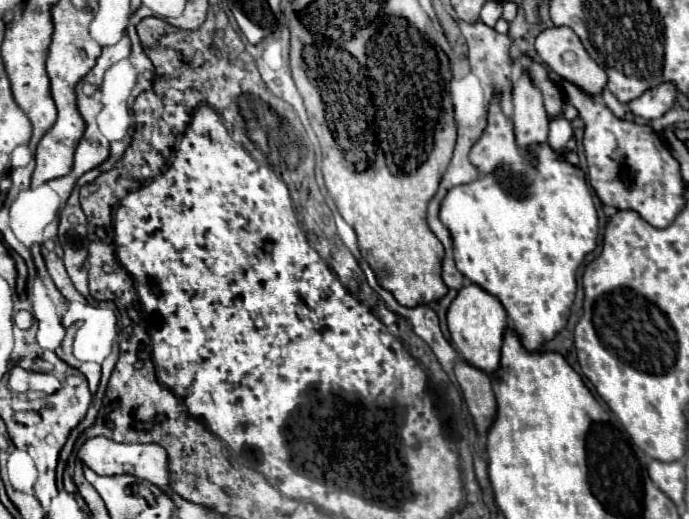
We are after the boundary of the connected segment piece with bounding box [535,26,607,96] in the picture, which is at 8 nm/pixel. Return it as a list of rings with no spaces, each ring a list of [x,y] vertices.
[[[553,26],[553,28],[547,28],[543,30],[537,40],[535,40],[535,48],[537,48],[537,54],[541,56],[541,60],[553,70],[557,72],[561,78],[577,84],[581,90],[585,90],[587,94],[601,94],[601,90],[605,88],[607,84],[607,74],[603,68],[597,66],[597,62],[593,62],[587,54],[587,50],[583,48],[579,36],[567,28],[567,26]]]

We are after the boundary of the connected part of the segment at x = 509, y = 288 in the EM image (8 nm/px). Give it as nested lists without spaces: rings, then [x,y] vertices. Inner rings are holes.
[[[495,92],[493,94],[493,100],[489,104],[489,114],[487,114],[487,126],[483,130],[483,134],[479,136],[479,140],[473,144],[471,152],[469,152],[469,160],[471,164],[479,170],[479,178],[469,182],[469,184],[459,184],[455,186],[453,190],[449,190],[449,194],[443,198],[441,202],[441,210],[439,210],[439,220],[443,222],[443,226],[451,232],[451,238],[453,238],[453,252],[455,252],[455,264],[457,268],[461,270],[461,274],[465,274],[471,282],[475,282],[477,286],[481,286],[483,290],[487,290],[489,294],[497,296],[501,300],[501,304],[505,306],[509,318],[513,320],[513,326],[523,342],[523,346],[527,350],[537,350],[541,348],[541,344],[545,340],[551,340],[565,324],[567,324],[567,318],[571,314],[571,304],[573,304],[573,298],[575,298],[575,272],[579,268],[579,264],[583,262],[583,258],[597,246],[597,212],[595,212],[595,206],[593,206],[593,198],[591,198],[591,192],[589,192],[589,186],[587,186],[587,178],[585,178],[585,172],[581,170],[581,166],[573,166],[565,156],[567,152],[555,152],[547,142],[543,144],[533,144],[529,148],[535,158],[537,158],[537,164],[531,164],[527,158],[525,158],[525,152],[519,148],[517,140],[515,140],[515,132],[513,132],[513,118],[507,116],[501,108],[501,92]]]

